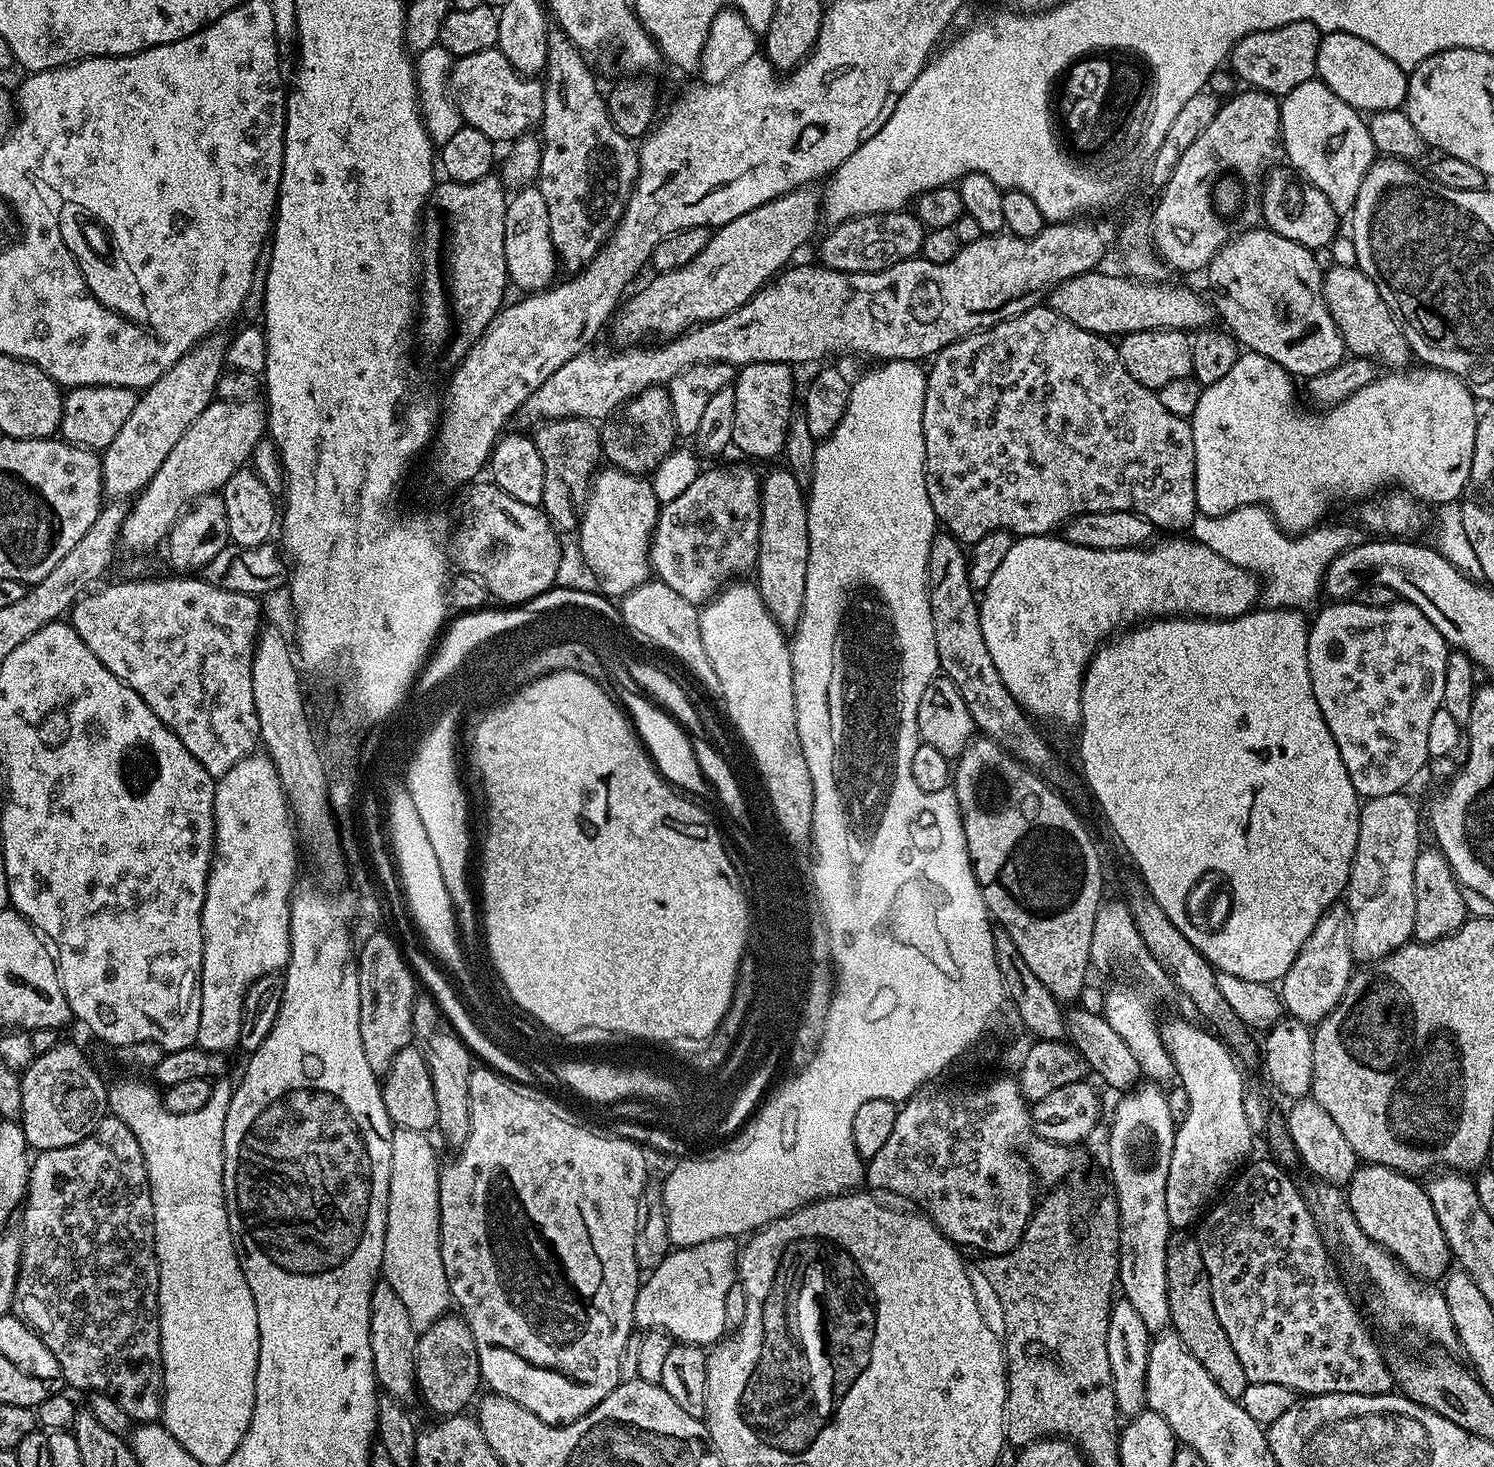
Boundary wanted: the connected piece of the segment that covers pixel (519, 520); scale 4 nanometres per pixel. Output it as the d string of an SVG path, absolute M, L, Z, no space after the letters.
M495 482L480 483L473 483L464 496L464 521L460 524L460 537L457 540L455 537L454 540L455 563L457 560L465 572L478 574L478 578L486 581L489 593L495 599L497 596L500 599L497 601L505 605L515 606L533 600L557 583L556 575L560 572L560 540L556 537L557 529L544 513L543 507L510 498L510 494L506 494Z

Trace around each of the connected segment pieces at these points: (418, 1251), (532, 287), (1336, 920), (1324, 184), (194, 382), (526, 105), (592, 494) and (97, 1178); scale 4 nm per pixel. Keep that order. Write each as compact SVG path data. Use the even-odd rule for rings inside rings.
M396 1128L392 1133L392 1169L390 1170L390 1190L388 1191L388 1225L384 1235L384 1266L382 1269L383 1279L390 1286L394 1286L394 1291L398 1294L398 1298L402 1298L402 1303L406 1305L406 1314L410 1314L412 1329L418 1334L425 1332L431 1324L441 1320L453 1303L450 1286L446 1282L446 1270L442 1266L442 1254L440 1253L440 1169L442 1164L441 1161L436 1161L436 1152L432 1149L432 1144L428 1139L429 1137L425 1133L418 1130Z
M525 186L509 199L504 219L504 245L508 279L515 287L517 284L518 287L525 288L523 290L525 293L531 294L549 287L557 279L556 247L552 245L550 238L550 218L546 214L546 198L542 198L539 187Z
M1337 902L1325 912L1318 926L1314 926L1310 938L1306 938L1302 950L1298 950L1298 958L1294 958L1279 985L1283 1011L1303 1024L1321 1024L1338 1006L1342 994L1346 994L1353 971L1352 925L1347 907Z
M1313 78L1280 100L1280 135L1283 155L1288 155L1289 162L1297 168L1295 171L1330 198L1330 206L1337 214L1351 213L1358 186L1362 186L1362 178L1366 178L1370 166L1378 159L1367 119L1342 102L1319 78Z
M213 334L204 337L200 343L188 351L158 382L143 389L142 395L134 406L134 414L126 418L122 430L118 430L118 438L103 449L100 456L102 466L102 486L105 497L120 502L129 496L135 497L158 474L162 462L178 446L178 438L190 430L190 422L206 410L216 394L216 383L226 366L226 353L229 337L224 334Z
M495 47L490 50L478 50L478 54L466 54L453 63L452 73L448 76L448 87L452 94L452 101L460 112L461 121L474 130L482 130L486 138L494 142L508 140L515 142L521 136L531 133L532 127L539 125L544 118L544 85L539 79L523 76Z
M604 466L592 477L588 501L578 520L580 556L596 575L595 587L609 598L622 598L650 578L652 531L662 503L655 496L651 479L635 472Z
M111 1114L105 1116L104 1121L91 1132L91 1134L82 1142L78 1142L74 1146L66 1146L58 1150L46 1150L45 1152L37 1151L34 1159L31 1161L28 1170L28 1195L22 1205L22 1216L24 1212L24 1232L22 1231L22 1243L20 1246L20 1273L16 1279L16 1289L14 1290L14 1298L12 1306L15 1315L19 1316L37 1336L47 1348L56 1355L58 1366L64 1375L65 1385L76 1388L85 1388L85 1393L100 1393L108 1395L114 1402L122 1406L126 1410L126 1414L132 1422L156 1422L161 1419L160 1411L164 1405L164 1371L162 1370L162 1358L160 1357L160 1303L158 1302L159 1290L159 1262L156 1260L155 1254L155 1220L154 1220L154 1204L151 1202L150 1182L147 1178L146 1162L143 1160L142 1148L138 1144L134 1133L126 1126L125 1122L119 1120L118 1117Z

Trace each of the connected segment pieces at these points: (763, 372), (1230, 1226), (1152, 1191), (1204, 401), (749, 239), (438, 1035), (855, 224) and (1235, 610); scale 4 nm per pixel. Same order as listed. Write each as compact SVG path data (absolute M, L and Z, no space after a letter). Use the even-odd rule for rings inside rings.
M746 364L739 369L740 377L734 380L734 434L732 444L748 456L764 460L767 456L779 457L784 451L788 427L794 415L792 395L796 384L792 381L793 369L787 364Z
M1271 1159L1254 1160L1204 1213L1198 1224L1200 1232L1195 1233L1210 1278L1214 1314L1218 1314L1222 1330L1226 1330L1226 1338L1230 1338L1242 1370L1246 1370L1248 1383L1274 1382L1305 1397L1327 1392L1371 1396L1391 1393L1394 1381L1389 1361L1384 1361L1379 1346L1360 1321L1359 1310L1340 1285L1336 1268L1328 1257L1330 1249L1320 1236L1305 1193L1296 1189L1279 1163Z
M1155 1082L1141 1083L1121 1096L1124 1097L1112 1112L1107 1173L1116 1193L1116 1208L1120 1211L1118 1288L1123 1299L1138 1310L1149 1333L1159 1334L1170 1324L1166 1242L1174 1229L1170 1218L1166 1218L1166 1182L1170 1178L1170 1158L1174 1154L1178 1122L1170 1114L1165 1089Z
M1245 351L1226 378L1201 391L1204 393L1197 398L1196 409L1190 415L1199 515L1221 516L1247 504L1263 504L1285 532L1299 534L1317 527L1331 504L1339 500L1360 502L1389 486L1399 486L1428 506L1459 501L1474 462L1478 401L1459 376L1441 368L1414 368L1381 375L1335 408L1308 413L1296 405L1293 377L1278 362Z
M805 186L795 188L792 192L787 192L785 196L780 196L776 200L766 202L742 214L742 218L734 218L734 222L726 222L711 233L702 254L698 254L698 258L694 258L678 270L653 275L653 280L645 288L638 289L636 293L633 291L617 307L610 321L610 332L612 328L612 336L617 340L617 345L640 346L645 342L655 341L652 340L655 336L660 342L671 340L674 336L681 336L689 328L694 328L698 324L708 324L712 320L738 310L791 261L788 259L811 238L816 223L821 223L821 220L821 189L816 186Z
M428 994L417 995L412 1003L412 1034L415 1047L424 1055L434 1086L434 1102L438 1102L438 1132L455 1146L463 1146L470 1134L470 1074L474 1056Z
M911 211L879 212L873 216L853 216L835 225L820 244L819 263L843 272L880 272L903 260L920 256L925 226Z
M1056 534L1013 539L1006 559L994 570L994 578L990 578L990 586L982 589L978 603L986 650L994 658L1006 690L1025 712L1056 724L1079 725L1082 682L1088 662L1102 641L1117 630L1157 618L1233 620L1257 607L1262 584L1255 572L1226 562L1222 554L1214 554L1210 546L1199 544L1194 538L1187 539L1122 550L1090 550L1074 546Z

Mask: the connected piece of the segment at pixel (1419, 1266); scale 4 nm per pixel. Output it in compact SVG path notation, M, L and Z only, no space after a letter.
M1364 1164L1357 1167L1352 1181L1346 1185L1346 1195L1358 1226L1362 1226L1371 1240L1387 1248L1411 1276L1436 1282L1450 1268L1448 1243L1442 1234L1442 1226L1438 1226L1427 1191L1416 1184L1419 1183L1403 1172L1395 1172L1381 1164Z

